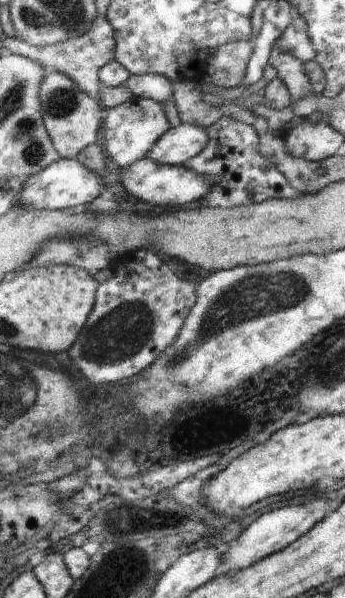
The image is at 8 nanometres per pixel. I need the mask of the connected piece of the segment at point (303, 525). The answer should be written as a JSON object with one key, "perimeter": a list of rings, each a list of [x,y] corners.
{"perimeter":[[[318,499],[307,505],[292,505],[262,513],[253,523],[235,540],[228,540],[227,551],[223,553],[222,570],[224,574],[235,574],[236,572],[249,568],[257,561],[283,550],[287,545],[302,537],[307,531],[316,525],[322,518],[326,517],[328,503],[324,499]]]}

